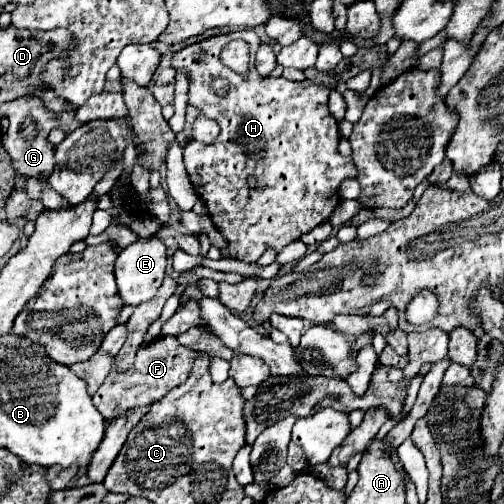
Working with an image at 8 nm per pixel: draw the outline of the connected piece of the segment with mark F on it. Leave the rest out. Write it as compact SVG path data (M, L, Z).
M164 336L160 340L154 340L152 344L138 350L136 364L132 370L118 372L118 370L114 370L116 362L112 364L110 376L100 386L96 396L92 398L94 406L102 412L102 416L106 420L114 420L116 416L124 414L126 410L132 410L132 408L144 406L144 404L152 404L154 400L160 400L166 392L170 392L172 388L176 388L188 380L194 360L196 360L196 352L178 344L178 340L174 336Z

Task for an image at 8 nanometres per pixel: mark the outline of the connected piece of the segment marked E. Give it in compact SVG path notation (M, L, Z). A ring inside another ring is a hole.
M140 238L138 242L120 250L116 258L116 284L126 306L138 306L156 294L166 276L166 260L166 246L160 238Z

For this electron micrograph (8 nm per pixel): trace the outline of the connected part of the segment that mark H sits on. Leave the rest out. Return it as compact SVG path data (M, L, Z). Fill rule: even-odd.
M240 30L196 42L172 56L172 66L190 76L188 102L194 104L200 110L200 114L216 120L220 126L220 134L212 144L188 142L184 146L184 164L190 182L200 200L204 202L214 226L226 240L226 246L220 250L222 256L236 258L242 262L256 262L268 248L280 252L284 246L298 240L302 234L326 222L338 206L338 202L342 200L338 194L342 180L358 178L354 160L344 158L338 152L340 130L338 122L330 116L328 110L330 88L324 84L314 84L312 80L290 82L286 78L260 76L254 68L254 56L258 46L260 36L254 30ZM234 38L242 38L250 44L248 78L242 78L240 74L236 74L220 62L220 50ZM214 78L226 78L230 82L230 92L226 96L216 96L212 92L210 82ZM248 178L254 178L256 184L250 186Z

